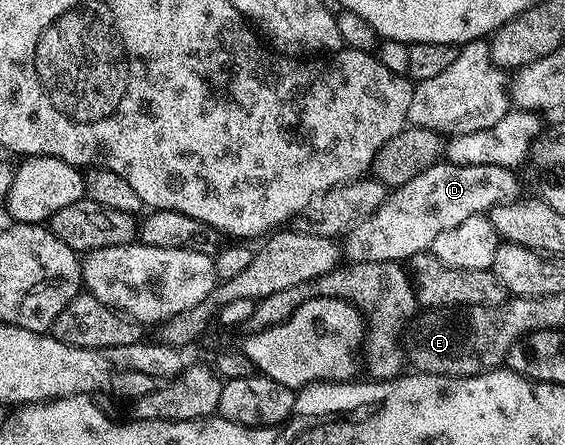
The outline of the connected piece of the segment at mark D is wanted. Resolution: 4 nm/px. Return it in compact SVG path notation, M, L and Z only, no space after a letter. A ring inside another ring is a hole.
M448 161L436 163L432 168L420 172L420 176L415 176L413 180L408 180L408 184L393 187L387 193L384 204L368 216L368 220L360 220L351 230L344 235L344 254L352 262L400 262L405 263L414 257L429 251L432 240L440 236L440 232L448 232L448 228L456 228L468 216L477 214L489 215L493 206L499 206L505 202L517 202L522 190L518 183L517 173L508 168L500 168L492 164L476 164L475 166L461 166Z

